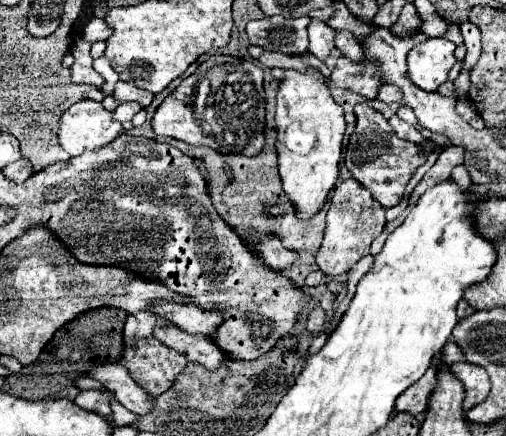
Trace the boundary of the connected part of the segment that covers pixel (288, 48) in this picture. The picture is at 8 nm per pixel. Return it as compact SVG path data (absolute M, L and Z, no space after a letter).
M268 16L262 20L252 20L246 26L246 34L252 44L286 52L286 54L302 54L308 48L308 28L310 18L284 18L284 16Z

